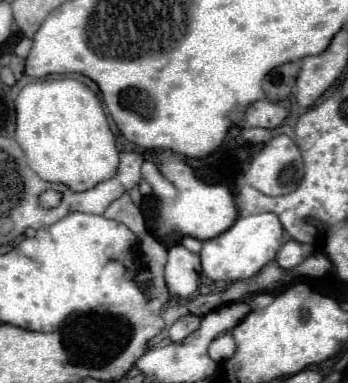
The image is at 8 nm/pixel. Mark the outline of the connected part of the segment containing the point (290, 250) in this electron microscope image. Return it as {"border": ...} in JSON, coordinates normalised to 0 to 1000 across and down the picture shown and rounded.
{"border":[[[825,629],[802,661],[796,661],[796,692],[807,702],[842,702],[853,692],[865,692],[888,666],[899,661],[899,640],[876,640],[859,629]]]}

